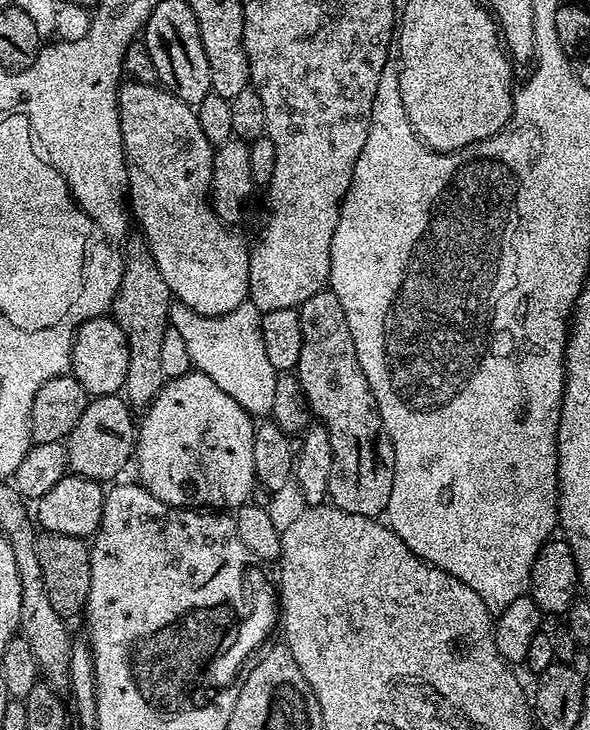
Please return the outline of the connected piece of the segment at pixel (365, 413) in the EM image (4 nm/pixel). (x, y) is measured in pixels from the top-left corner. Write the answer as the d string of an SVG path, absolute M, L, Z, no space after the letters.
M325 290L314 294L314 298L306 298L298 311L302 322L302 354L294 372L300 377L300 385L313 417L324 425L330 438L332 465L327 499L335 507L350 514L379 517L388 507L390 490L394 490L394 450L390 438L384 432L374 390L370 390L370 382L366 382L366 374L362 374L362 366L358 366L358 354L354 350L354 338L350 338L346 310L342 310L342 302L338 302L332 291Z

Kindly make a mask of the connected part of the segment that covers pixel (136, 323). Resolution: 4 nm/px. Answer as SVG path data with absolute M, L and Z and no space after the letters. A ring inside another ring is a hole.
M129 239L126 244L127 256L124 260L122 282L112 303L111 317L122 326L130 350L130 362L126 382L122 389L133 409L143 410L152 399L164 389L166 377L162 370L162 334L170 327L168 305L173 303L172 291L166 286L152 253L146 250L143 239ZM128 246L128 250L127 250Z

